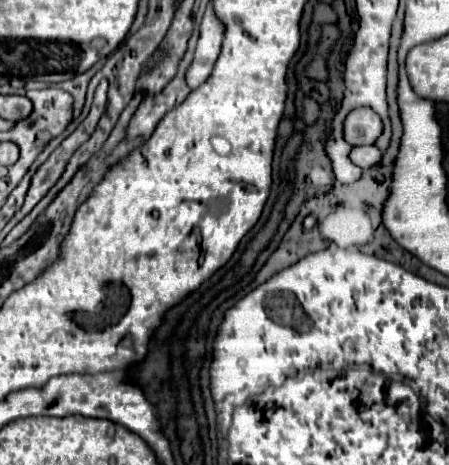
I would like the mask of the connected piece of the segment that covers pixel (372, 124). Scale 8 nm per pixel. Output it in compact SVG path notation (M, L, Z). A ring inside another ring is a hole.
M360 106L352 110L344 120L344 140L348 140L350 146L374 144L380 132L382 132L382 120L372 108Z

